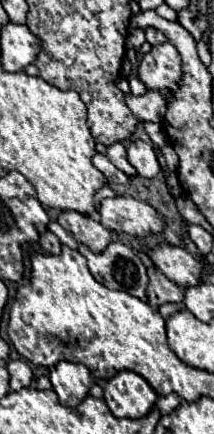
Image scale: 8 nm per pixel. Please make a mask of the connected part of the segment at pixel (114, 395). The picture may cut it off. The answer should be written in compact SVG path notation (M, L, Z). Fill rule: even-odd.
M122 370L104 386L104 402L116 418L142 418L154 406L158 394L136 372Z

